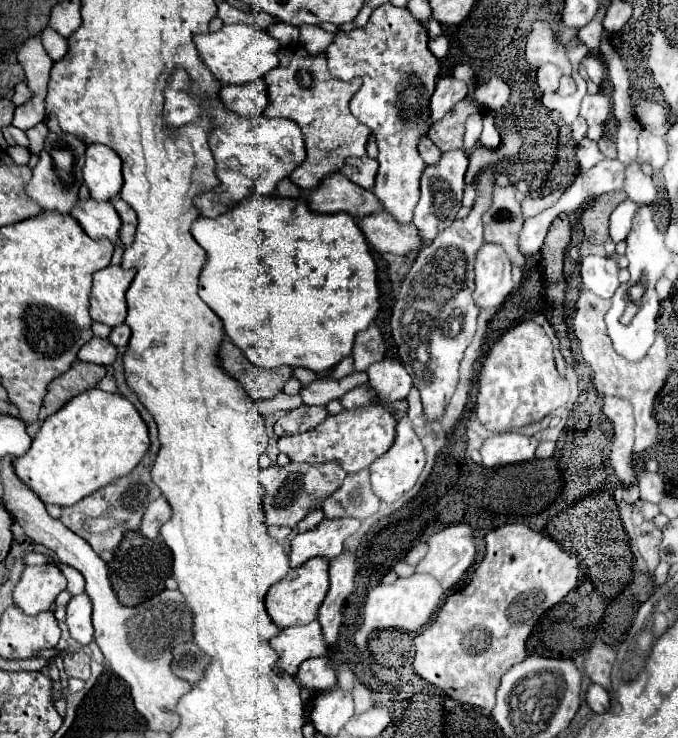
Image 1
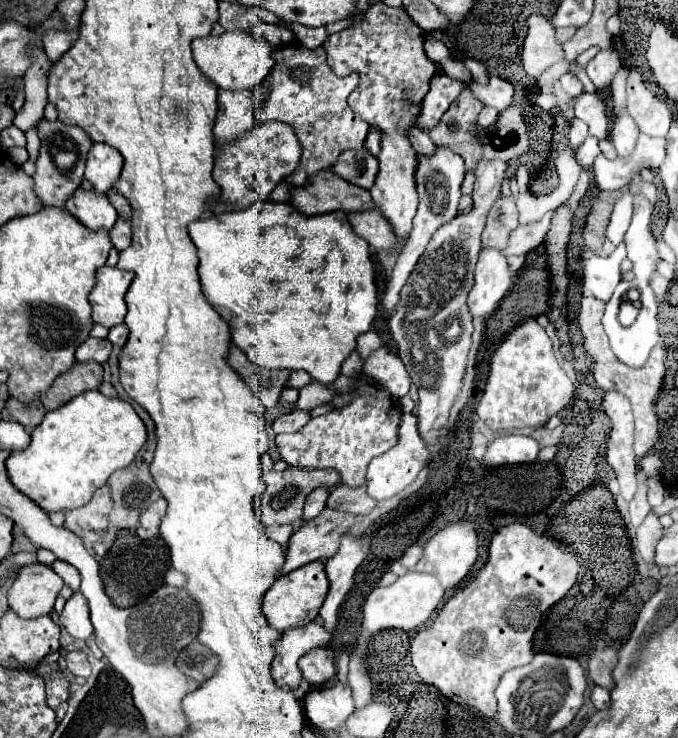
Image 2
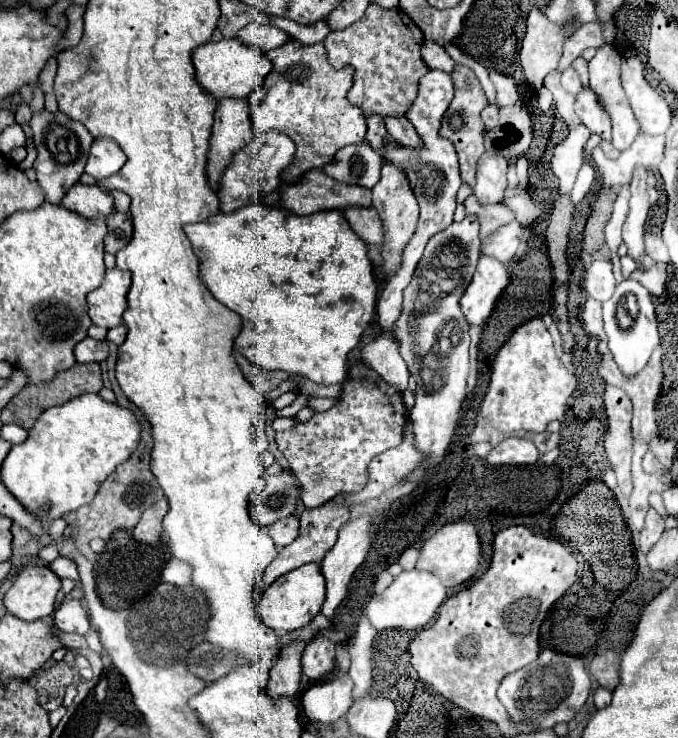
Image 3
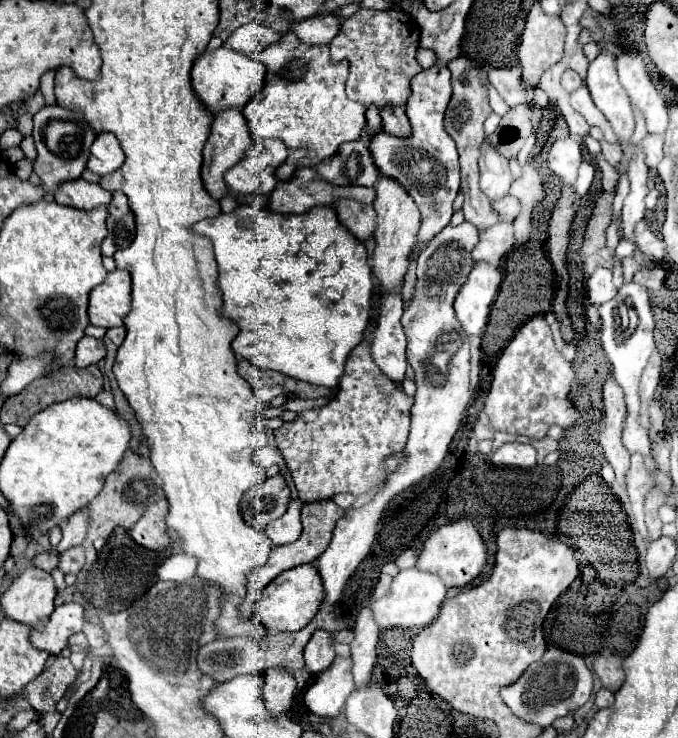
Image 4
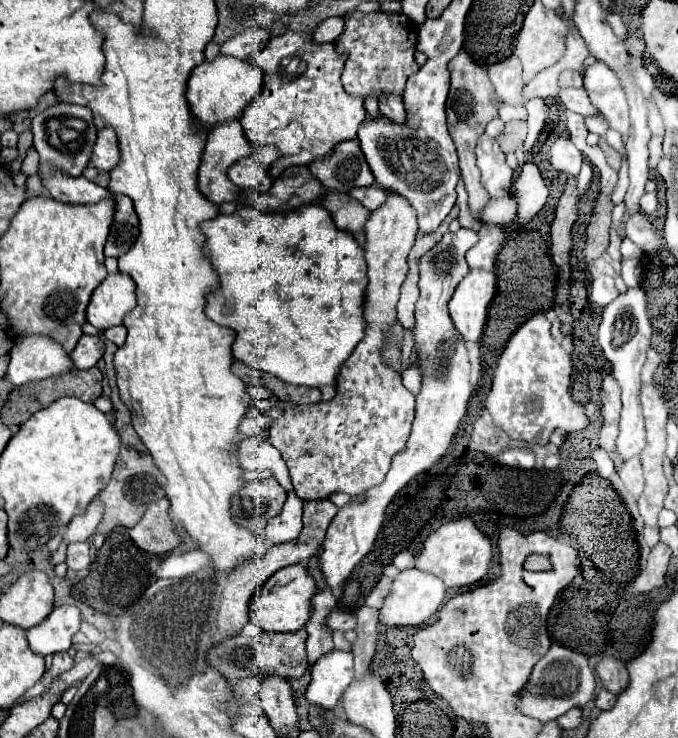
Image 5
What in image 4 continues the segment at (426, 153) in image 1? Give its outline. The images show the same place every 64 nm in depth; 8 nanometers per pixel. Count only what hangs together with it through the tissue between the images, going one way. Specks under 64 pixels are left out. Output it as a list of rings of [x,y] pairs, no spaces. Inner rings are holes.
[[[386,106],[386,110],[380,110],[382,114],[382,122],[384,122],[384,130],[396,136],[410,136],[410,122],[406,118],[406,110],[404,106]]]

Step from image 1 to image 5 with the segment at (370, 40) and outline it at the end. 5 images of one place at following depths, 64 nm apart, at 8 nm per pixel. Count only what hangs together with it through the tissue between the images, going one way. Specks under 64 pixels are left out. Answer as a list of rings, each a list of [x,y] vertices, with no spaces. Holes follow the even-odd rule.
[[[352,12],[346,20],[344,34],[336,40],[336,50],[346,54],[346,66],[342,72],[342,86],[348,94],[366,98],[368,94],[378,96],[380,92],[402,94],[404,84],[410,74],[418,72],[414,60],[418,38],[418,26],[404,14],[384,14],[384,12]],[[388,194],[384,206],[374,210],[364,226],[366,244],[364,244],[364,258],[368,266],[368,286],[366,286],[366,300],[364,308],[364,340],[356,346],[352,356],[344,362],[338,380],[336,380],[336,398],[334,400],[320,400],[308,406],[286,406],[284,414],[270,424],[268,440],[276,446],[288,466],[290,480],[294,492],[302,500],[322,500],[334,492],[346,492],[348,496],[358,496],[368,488],[376,486],[384,480],[392,456],[402,450],[408,440],[412,420],[414,420],[414,396],[402,386],[402,376],[396,370],[390,370],[386,362],[382,362],[382,346],[386,336],[396,322],[396,302],[400,298],[400,286],[408,274],[408,252],[414,246],[414,238],[418,232],[416,212],[412,206],[400,198],[398,194]]]

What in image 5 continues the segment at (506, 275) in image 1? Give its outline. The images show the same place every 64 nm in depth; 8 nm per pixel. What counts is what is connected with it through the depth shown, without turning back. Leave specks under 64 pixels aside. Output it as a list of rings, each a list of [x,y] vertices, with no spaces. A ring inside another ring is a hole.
[[[470,270],[448,302],[450,318],[462,340],[478,342],[486,324],[488,306],[496,294],[496,274]]]

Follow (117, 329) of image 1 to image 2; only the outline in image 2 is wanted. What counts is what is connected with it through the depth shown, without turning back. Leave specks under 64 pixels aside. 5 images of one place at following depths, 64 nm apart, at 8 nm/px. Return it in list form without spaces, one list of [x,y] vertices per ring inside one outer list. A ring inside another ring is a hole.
[[[118,324],[114,328],[110,328],[110,334],[108,334],[108,340],[112,344],[118,344],[118,346],[124,346],[126,340],[128,340],[128,326],[126,324]]]

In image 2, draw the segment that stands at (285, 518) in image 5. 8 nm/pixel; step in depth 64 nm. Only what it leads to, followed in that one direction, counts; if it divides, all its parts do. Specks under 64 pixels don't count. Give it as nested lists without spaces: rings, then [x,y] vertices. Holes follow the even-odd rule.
[[[286,524],[286,526],[268,526],[268,528],[266,528],[266,534],[268,534],[274,542],[278,542],[280,546],[286,546],[288,540],[290,540],[290,536],[294,534],[294,528],[292,528],[290,524]]]

